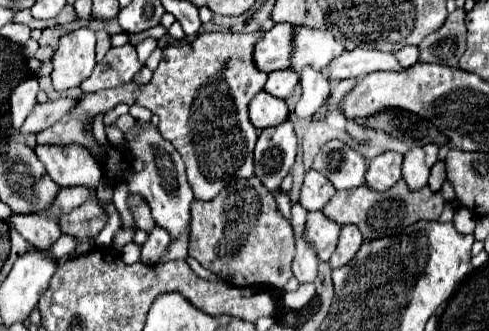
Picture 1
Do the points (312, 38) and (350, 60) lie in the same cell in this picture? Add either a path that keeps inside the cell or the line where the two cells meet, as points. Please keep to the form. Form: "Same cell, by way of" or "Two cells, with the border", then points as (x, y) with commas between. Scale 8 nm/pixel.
Two cells, with the border (325, 71), (326, 68), (330, 65), (330, 62), (332, 60), (335, 60), (335, 57), (339, 58), (346, 50)

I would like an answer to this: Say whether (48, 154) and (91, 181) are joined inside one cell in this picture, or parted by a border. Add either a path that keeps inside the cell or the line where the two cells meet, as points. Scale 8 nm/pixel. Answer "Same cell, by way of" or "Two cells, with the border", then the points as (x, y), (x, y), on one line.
Same cell, by way of (51, 154)

